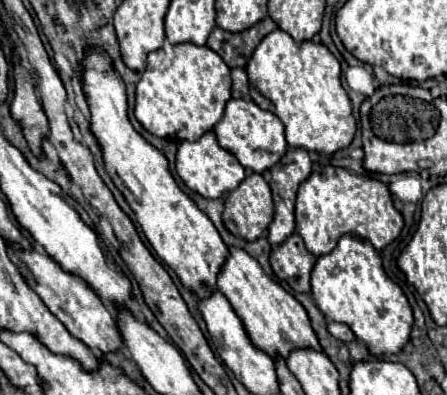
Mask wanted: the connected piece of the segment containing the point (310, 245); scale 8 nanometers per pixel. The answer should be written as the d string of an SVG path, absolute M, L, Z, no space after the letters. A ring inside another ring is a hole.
M327 165L323 169L315 169L297 191L295 205L295 221L297 233L303 237L307 249L313 255L331 253L341 235L353 233L357 237L369 239L377 251L389 245L399 237L403 229L403 215L395 209L389 187L373 177L357 175L343 167Z

